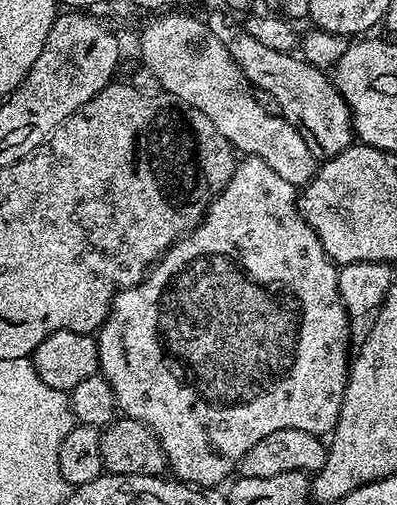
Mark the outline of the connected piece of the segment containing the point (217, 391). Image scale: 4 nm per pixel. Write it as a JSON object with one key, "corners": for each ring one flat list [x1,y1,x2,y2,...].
{"corners":[[245,156,232,172,230,183,226,183,224,190,213,197,212,206,204,214,203,221,191,233,174,242,148,270,143,281,116,294,112,309,96,337,100,360,98,373,110,383,117,410,156,434,167,468,170,473,172,469,171,476,175,480,193,487,223,486,237,472,246,451,250,451,258,439,266,439,266,435,274,435,274,431,283,429,310,431,317,435,328,435,335,430,350,372,348,336,352,329,348,324,348,312,338,295,338,266,328,258,318,235,301,213,297,186,286,183,286,179,282,179,282,175,274,172,267,163,262,163,262,159]]}

